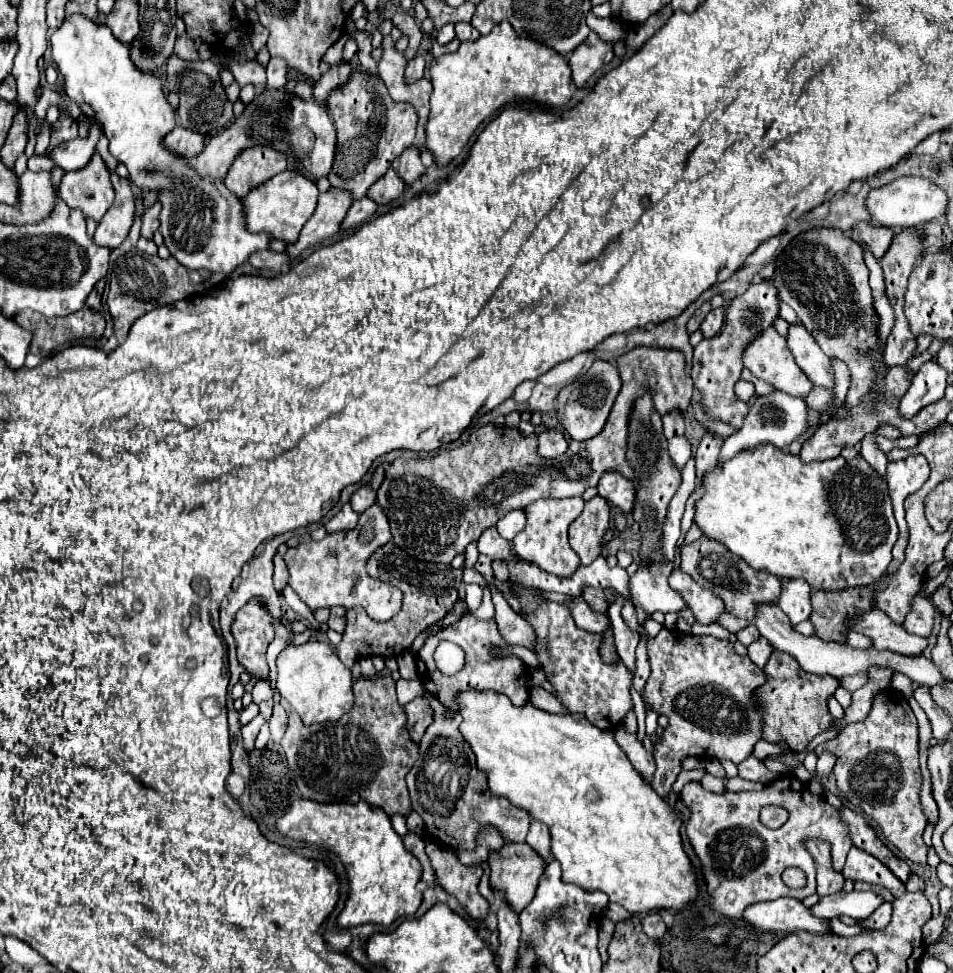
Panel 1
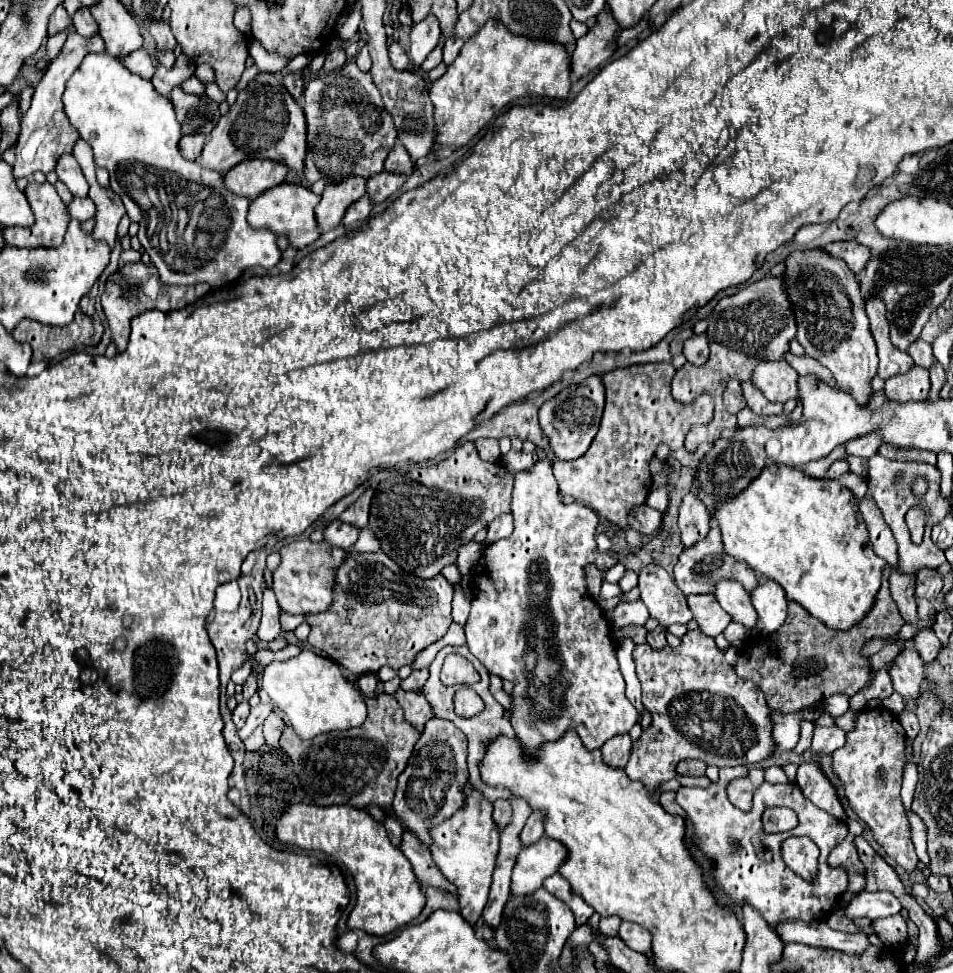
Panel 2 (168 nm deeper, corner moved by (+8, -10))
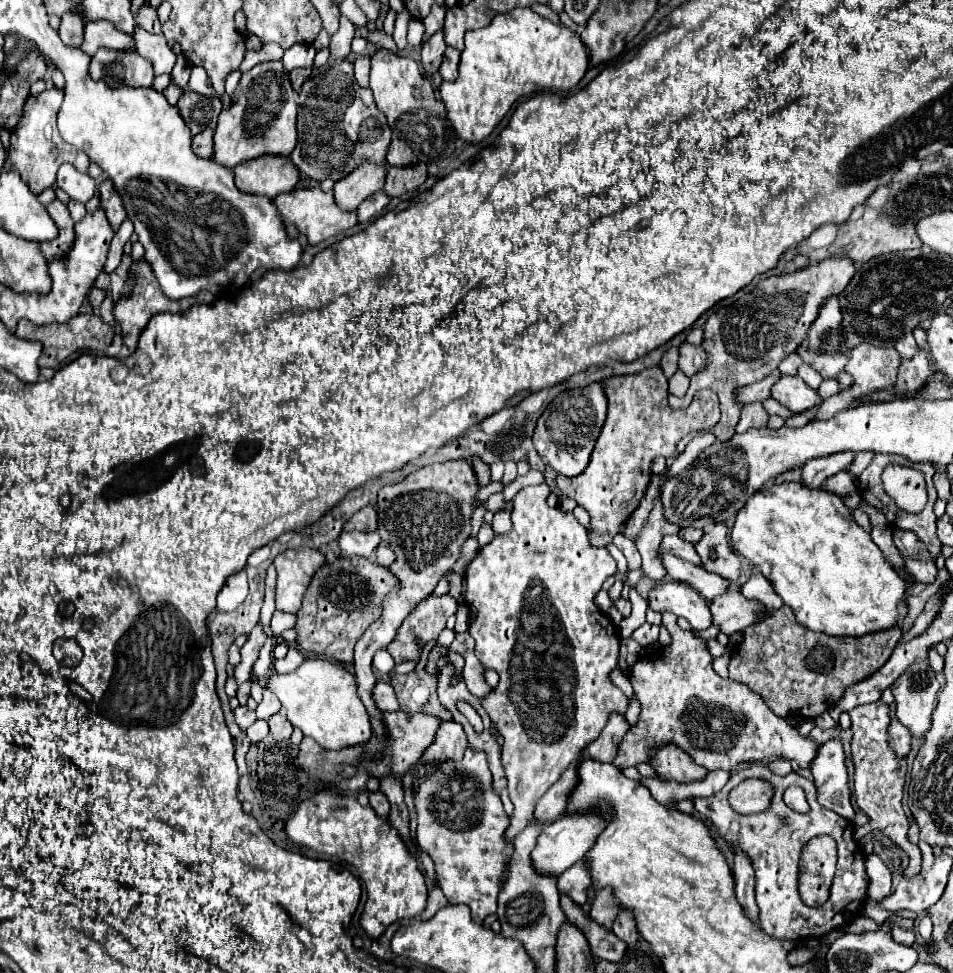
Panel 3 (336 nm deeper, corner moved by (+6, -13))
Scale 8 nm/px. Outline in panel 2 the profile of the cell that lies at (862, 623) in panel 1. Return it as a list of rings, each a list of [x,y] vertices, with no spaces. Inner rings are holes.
[[[903,647],[901,653],[891,661],[889,675],[893,681],[893,689],[909,699],[919,697],[923,675],[923,661],[915,649]]]

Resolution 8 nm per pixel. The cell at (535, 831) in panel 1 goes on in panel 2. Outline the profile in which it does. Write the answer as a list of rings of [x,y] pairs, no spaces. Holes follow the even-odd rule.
[[[531,813],[523,831],[521,831],[521,843],[523,847],[529,847],[533,843],[537,843],[543,837],[543,821],[539,821],[539,813]]]

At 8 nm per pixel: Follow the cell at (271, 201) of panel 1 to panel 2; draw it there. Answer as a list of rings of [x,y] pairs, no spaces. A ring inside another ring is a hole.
[[[281,183],[251,201],[247,221],[253,229],[267,229],[267,231],[275,233],[277,237],[285,235],[293,249],[303,249],[319,237],[319,229],[317,229],[315,215],[313,215],[315,213],[313,209],[317,203],[319,203],[319,195],[311,193],[311,189],[307,189],[303,185]]]

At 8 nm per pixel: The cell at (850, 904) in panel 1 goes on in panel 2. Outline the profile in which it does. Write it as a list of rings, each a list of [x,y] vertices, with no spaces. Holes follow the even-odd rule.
[[[861,891],[859,895],[855,895],[843,909],[845,917],[849,919],[867,917],[871,921],[879,917],[891,917],[899,911],[901,903],[897,901],[897,897],[893,897],[891,893],[869,893],[869,891]]]

